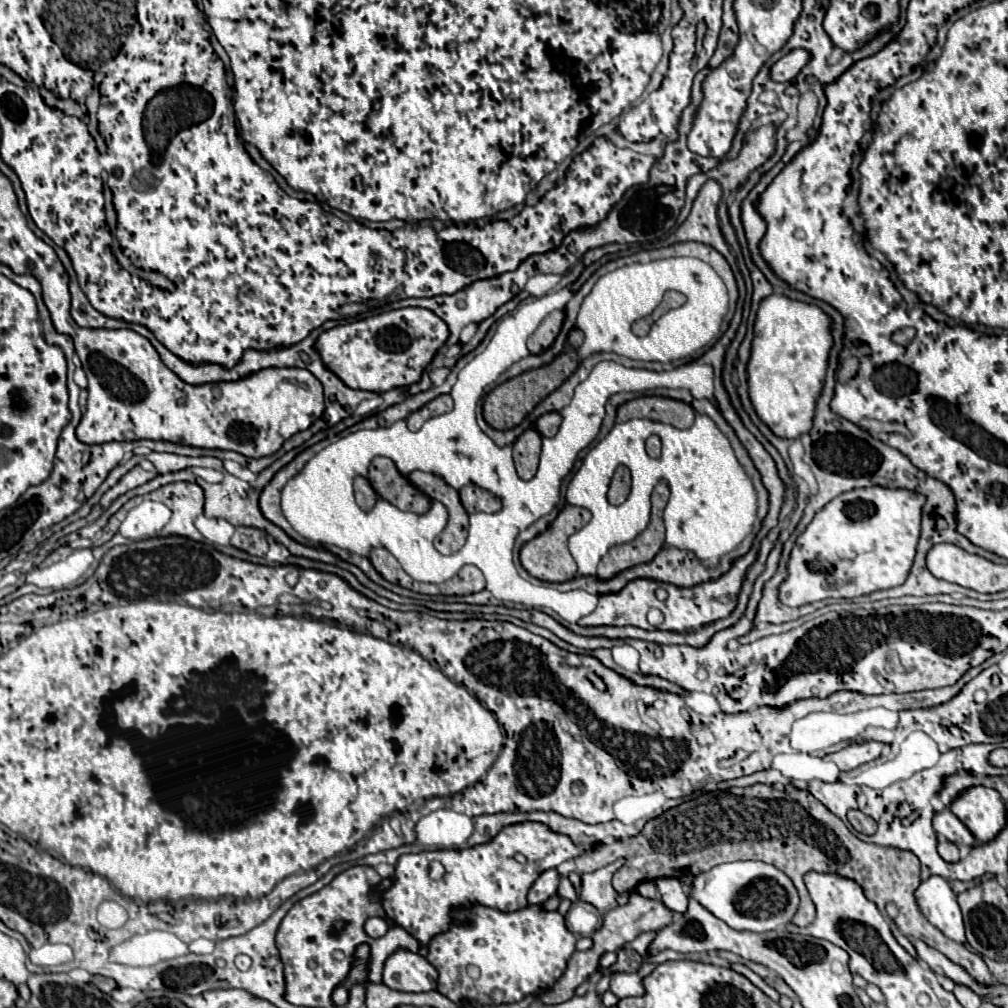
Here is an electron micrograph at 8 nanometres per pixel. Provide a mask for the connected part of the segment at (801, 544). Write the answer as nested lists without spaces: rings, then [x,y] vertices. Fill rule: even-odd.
[[[865,487],[827,503],[791,551],[789,577],[779,593],[781,601],[801,607],[827,597],[855,599],[903,585],[913,567],[925,501],[927,497],[915,491]]]

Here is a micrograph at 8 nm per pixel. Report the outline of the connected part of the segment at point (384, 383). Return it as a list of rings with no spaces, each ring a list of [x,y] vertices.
[[[407,307],[387,311],[363,321],[337,325],[317,339],[317,351],[323,363],[351,389],[363,389],[371,393],[385,393],[397,387],[409,387],[417,383],[437,351],[449,339],[445,321],[433,315],[429,309]]]

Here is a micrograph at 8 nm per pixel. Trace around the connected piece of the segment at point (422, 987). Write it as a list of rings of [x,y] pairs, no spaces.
[[[395,951],[385,961],[383,983],[389,989],[405,993],[425,993],[437,987],[437,971],[425,957],[417,953]]]

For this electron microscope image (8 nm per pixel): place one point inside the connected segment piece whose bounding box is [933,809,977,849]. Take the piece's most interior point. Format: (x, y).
(945, 823)

